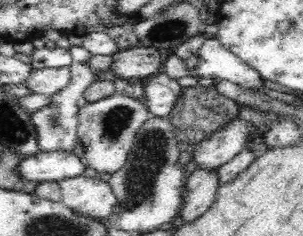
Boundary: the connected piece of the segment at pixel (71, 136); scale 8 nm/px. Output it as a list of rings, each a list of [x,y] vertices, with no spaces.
[[[72,46],[70,48],[72,63],[70,64],[70,81],[68,85],[55,93],[50,98],[48,105],[31,113],[31,122],[36,130],[37,144],[39,151],[67,151],[72,153],[79,140],[78,129],[78,101],[84,95],[84,91],[94,82],[94,71],[88,65],[91,53],[82,46]]]

